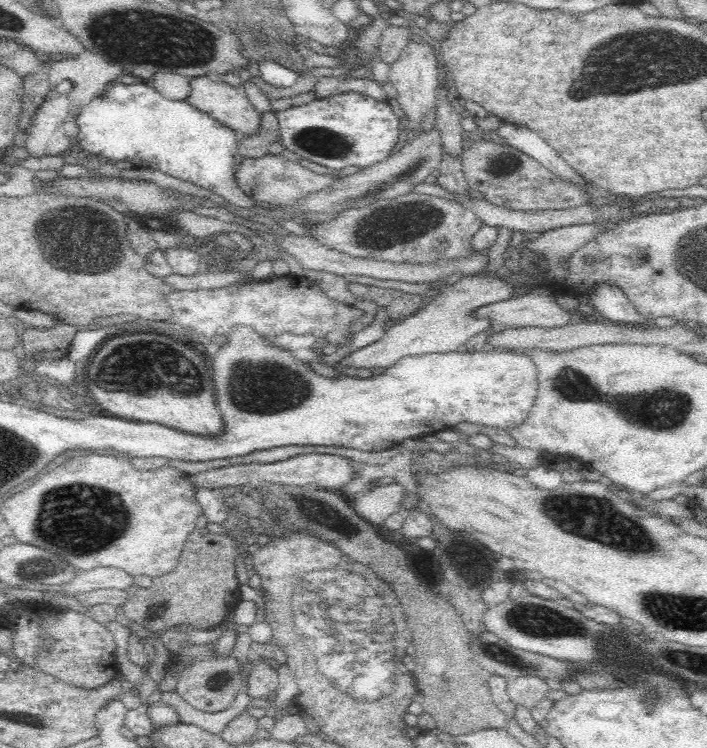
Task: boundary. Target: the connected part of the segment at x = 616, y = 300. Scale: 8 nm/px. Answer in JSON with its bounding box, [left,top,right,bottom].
[588,284,644,324]

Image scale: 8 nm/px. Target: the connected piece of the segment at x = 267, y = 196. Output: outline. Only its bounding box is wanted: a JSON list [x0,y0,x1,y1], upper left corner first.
[233,154,339,206]

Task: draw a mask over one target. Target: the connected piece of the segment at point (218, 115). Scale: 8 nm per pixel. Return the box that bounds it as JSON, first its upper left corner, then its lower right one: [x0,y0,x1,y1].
[185,75,261,135]

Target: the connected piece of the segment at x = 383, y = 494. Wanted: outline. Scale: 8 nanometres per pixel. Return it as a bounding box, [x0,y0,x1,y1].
[351,483,407,526]

